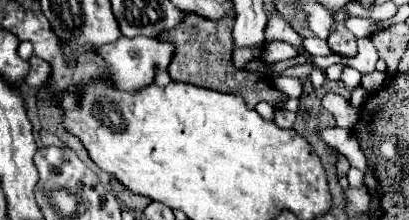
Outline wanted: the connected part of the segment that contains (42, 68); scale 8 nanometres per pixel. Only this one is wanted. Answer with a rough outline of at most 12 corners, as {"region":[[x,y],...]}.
{"region":[[31,57],[25,83],[45,87],[51,75],[49,63]]}

